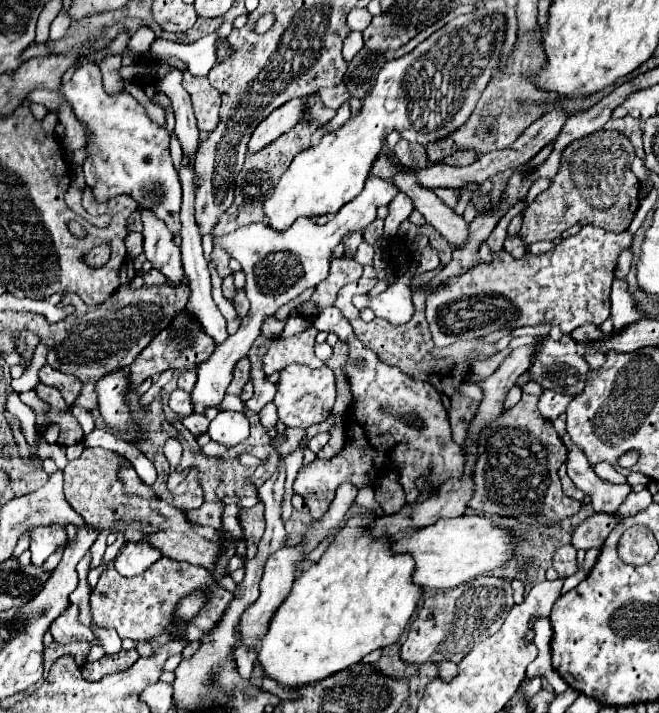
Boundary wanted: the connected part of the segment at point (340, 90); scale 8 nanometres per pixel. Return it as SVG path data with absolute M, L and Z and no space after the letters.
M337 83L335 87L319 89L319 97L321 97L323 105L329 107L329 109L339 109L339 105L343 101L349 101L351 99L351 95L347 95L347 87L343 83Z

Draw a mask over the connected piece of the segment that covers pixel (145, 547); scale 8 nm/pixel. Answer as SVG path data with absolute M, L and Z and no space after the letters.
M127 543L125 549L115 557L115 569L123 577L133 577L143 573L149 565L159 559L159 551L149 543Z

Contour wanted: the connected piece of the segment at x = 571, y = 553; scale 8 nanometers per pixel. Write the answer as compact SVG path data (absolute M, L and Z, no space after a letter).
M573 545L557 549L553 557L553 569L559 573L561 579L567 579L569 575L577 573L577 549Z

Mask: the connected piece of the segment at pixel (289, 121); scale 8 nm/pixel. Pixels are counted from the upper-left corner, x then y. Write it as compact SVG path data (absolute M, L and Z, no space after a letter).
M291 99L291 103L285 103L283 107L277 107L267 119L263 119L257 129L253 131L253 137L249 141L249 151L259 151L271 141L275 141L279 135L295 127L303 119L303 111L309 105L307 99Z

